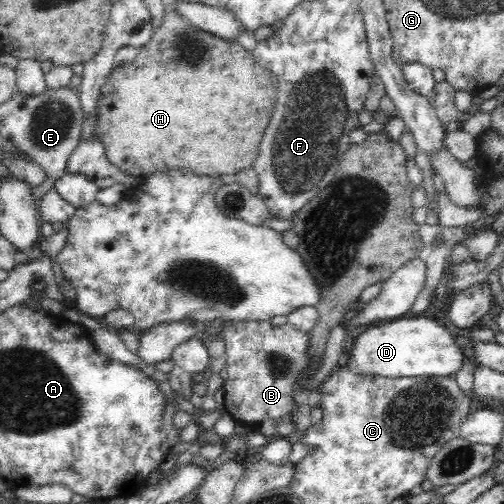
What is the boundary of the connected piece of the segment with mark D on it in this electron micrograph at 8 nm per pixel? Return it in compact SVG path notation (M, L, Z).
M407 315L394 322L373 325L360 333L343 362L345 368L356 375L414 379L455 376L464 358L456 340L434 319Z

